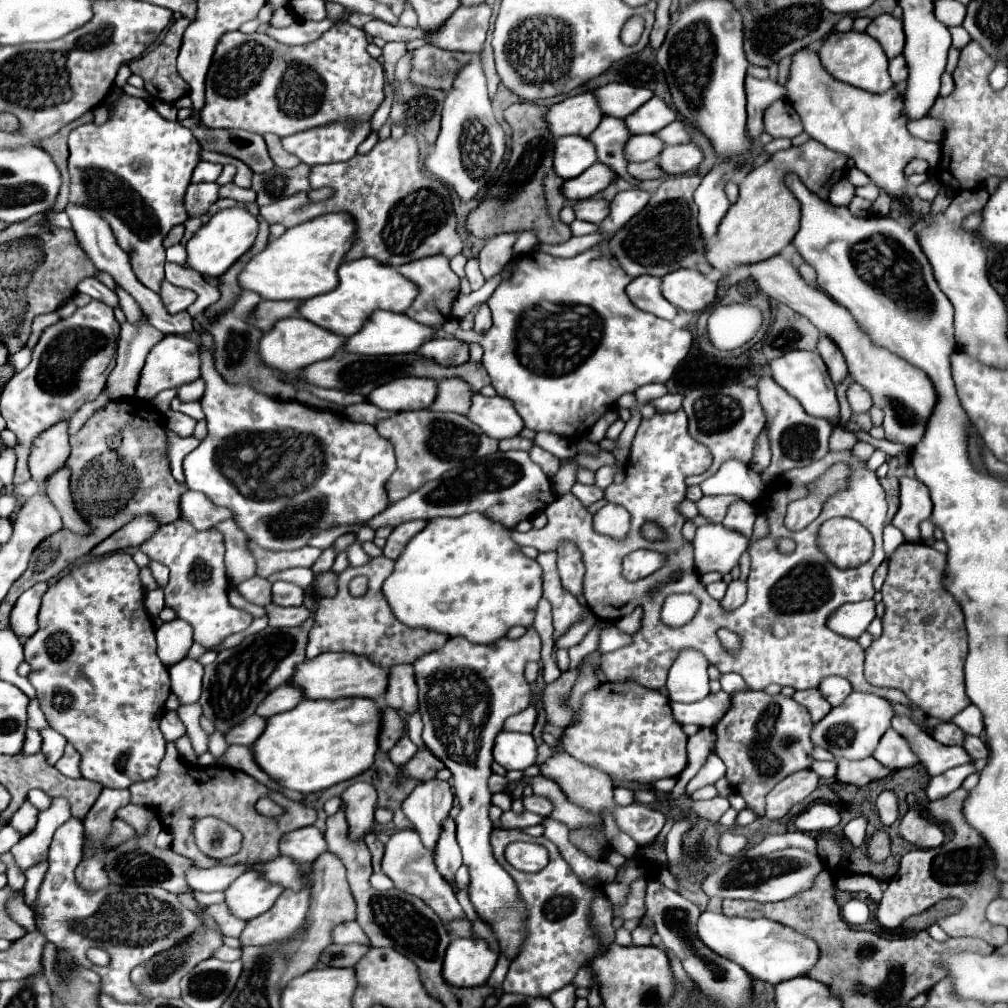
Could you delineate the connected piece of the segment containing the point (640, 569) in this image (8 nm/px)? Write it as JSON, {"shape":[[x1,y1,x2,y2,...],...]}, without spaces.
{"shape":[[646,549,632,551,624,557,624,577,632,581,642,579,654,573,658,567,662,567,662,563,664,563,664,555,656,551,646,551]]}

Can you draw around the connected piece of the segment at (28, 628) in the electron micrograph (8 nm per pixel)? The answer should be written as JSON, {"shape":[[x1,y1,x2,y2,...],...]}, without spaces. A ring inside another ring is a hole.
{"shape":[[42,581,42,583,36,583,32,585,30,589,26,589,14,609,12,609,12,615,10,615,10,625,12,625,12,631,18,635,18,637,30,637,36,633,36,617,38,617,38,611,40,611,40,601,42,601,42,595,46,593,48,589,48,583]]}

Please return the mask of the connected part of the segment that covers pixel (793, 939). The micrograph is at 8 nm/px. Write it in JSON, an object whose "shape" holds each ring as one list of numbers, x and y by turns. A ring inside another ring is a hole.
{"shape":[[704,911,698,917,696,927,698,927,698,939,708,949,738,963,754,979,762,979,762,981,768,981,772,985,786,981,786,979,792,979,792,977,806,975,818,959,818,947,812,939,792,931,790,927,774,923,770,919,726,917,722,913]]}

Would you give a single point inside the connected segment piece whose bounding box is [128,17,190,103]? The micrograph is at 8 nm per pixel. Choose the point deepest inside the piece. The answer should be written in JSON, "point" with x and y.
{"point":[158,68]}

